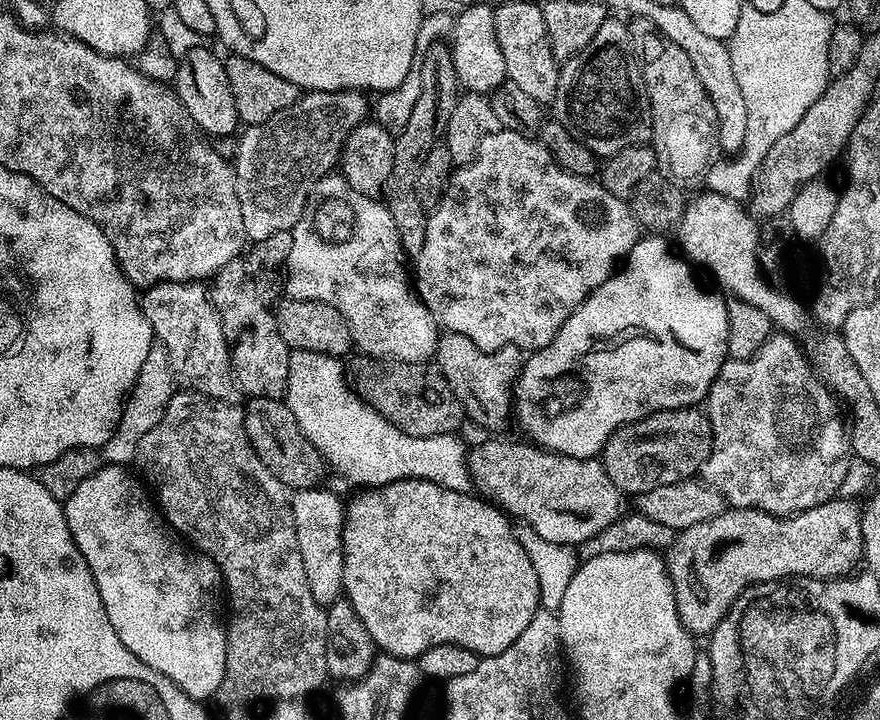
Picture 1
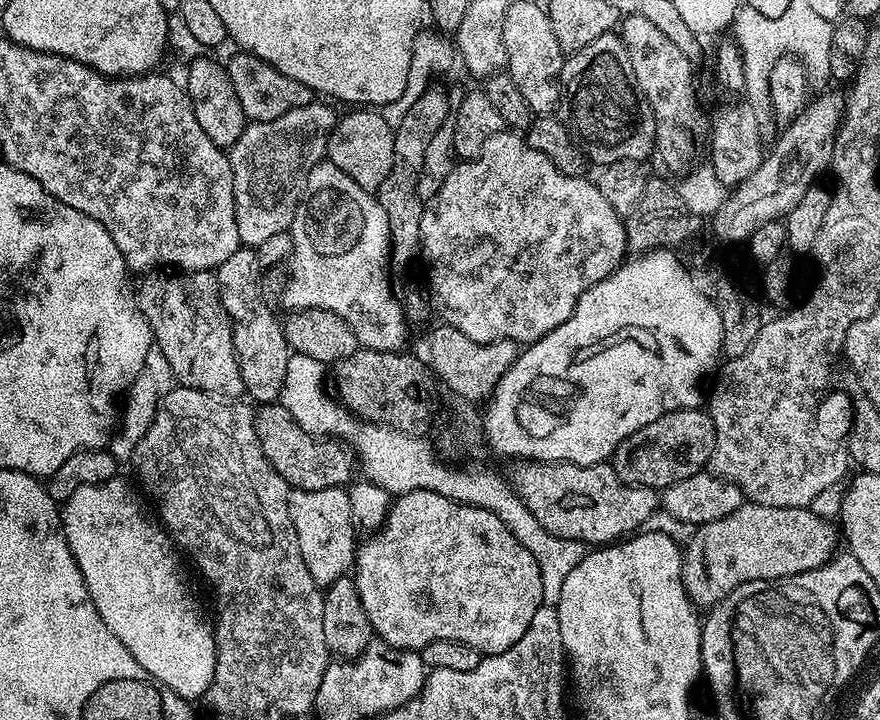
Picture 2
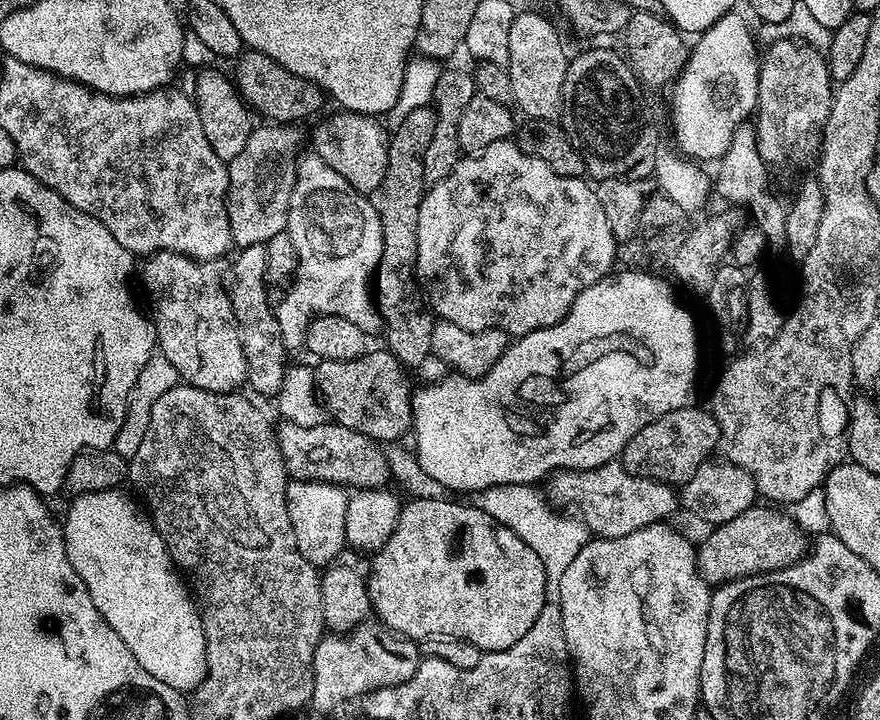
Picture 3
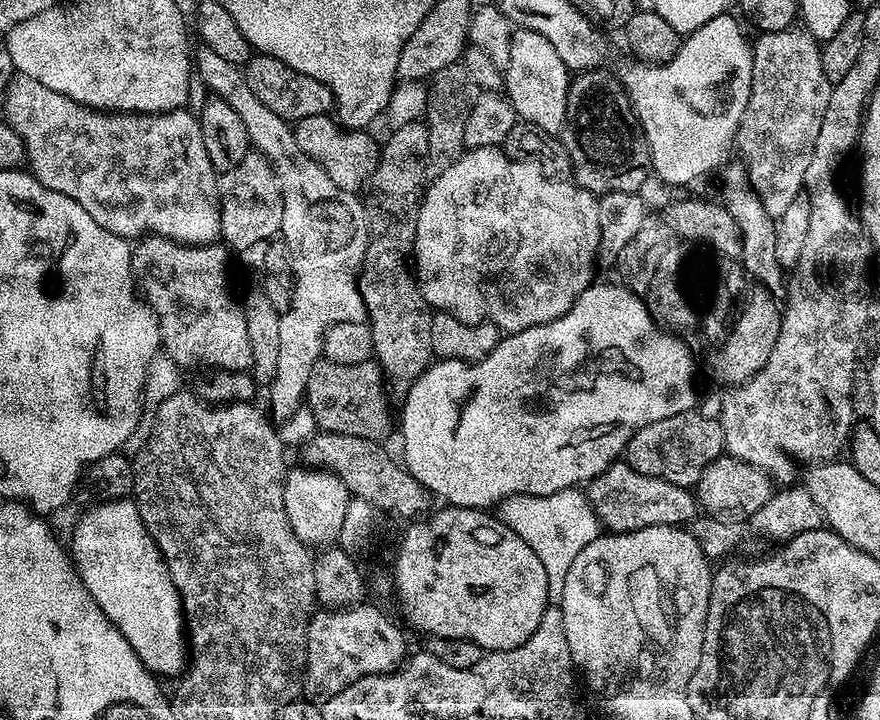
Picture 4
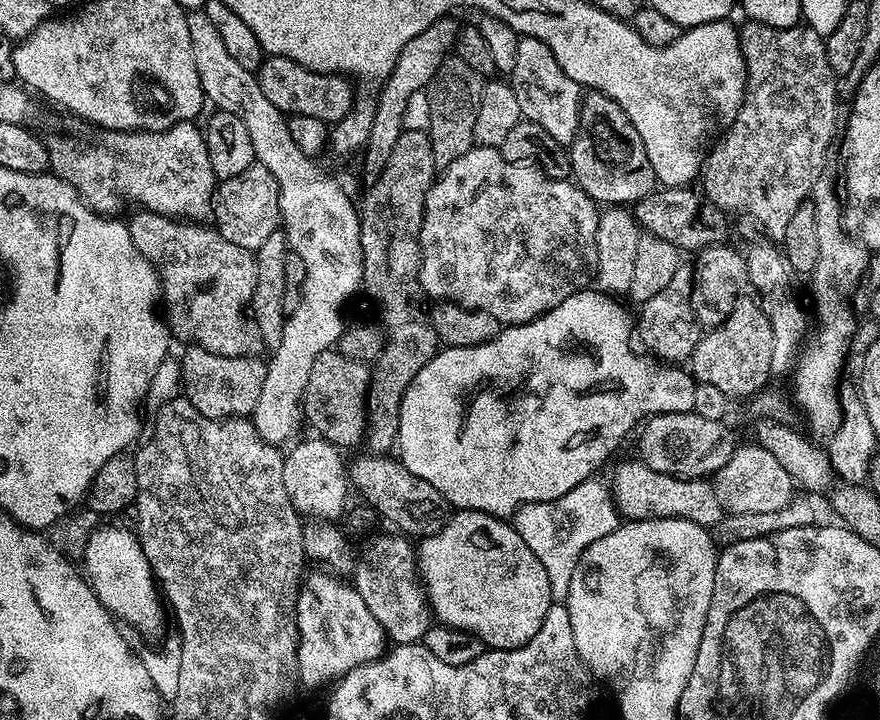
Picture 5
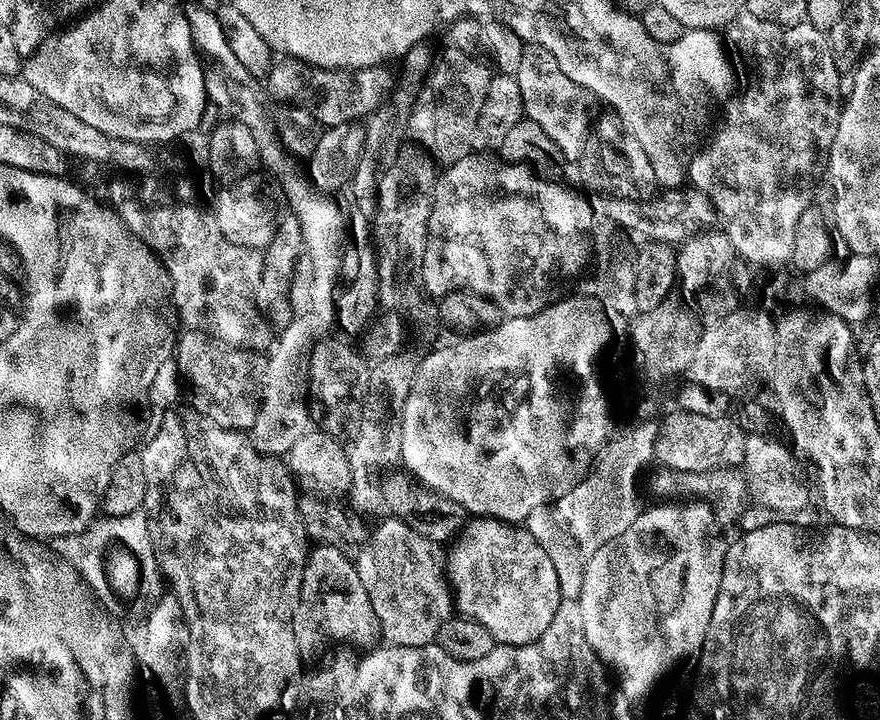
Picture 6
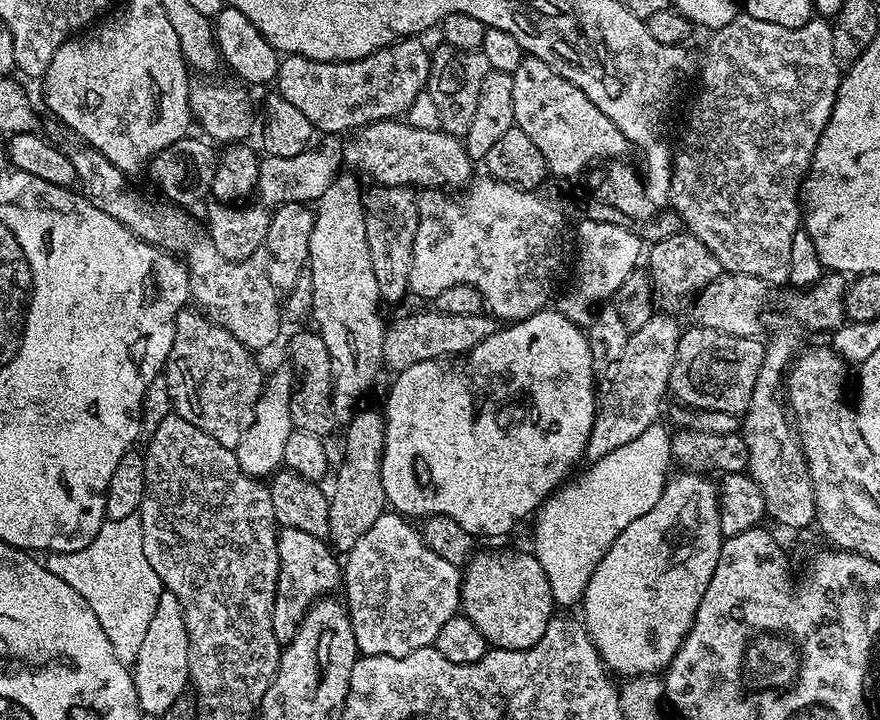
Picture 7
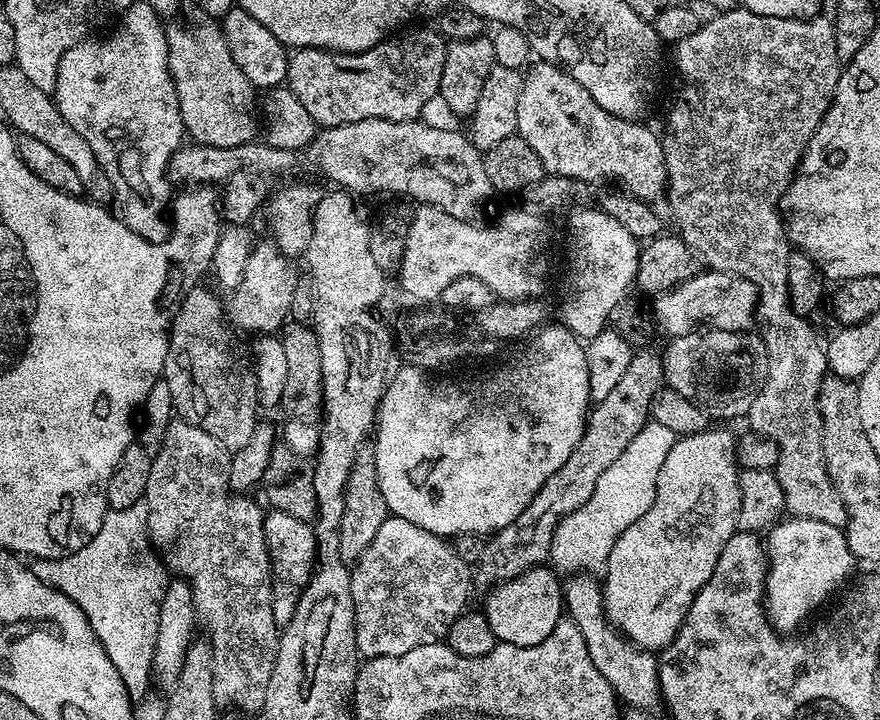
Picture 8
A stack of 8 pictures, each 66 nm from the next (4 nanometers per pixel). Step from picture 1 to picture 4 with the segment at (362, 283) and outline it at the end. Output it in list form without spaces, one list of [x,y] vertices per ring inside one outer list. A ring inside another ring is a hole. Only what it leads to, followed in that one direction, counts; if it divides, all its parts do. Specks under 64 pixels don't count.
[[[200,46],[194,52],[194,68],[204,79],[213,97],[230,102],[242,122],[246,122],[248,139],[255,151],[270,154],[272,167],[280,177],[284,194],[282,206],[283,240],[292,247],[296,258],[296,285],[287,308],[280,312],[278,326],[278,370],[267,385],[268,400],[272,403],[273,421],[284,422],[302,402],[302,368],[300,360],[312,362],[321,355],[324,331],[338,322],[365,322],[364,303],[355,279],[348,277],[348,256],[363,258],[367,254],[368,212],[363,199],[355,191],[341,188],[320,164],[296,148],[290,134],[289,121],[278,118],[274,110],[262,106],[254,98],[254,90],[246,82],[237,65],[226,62],[214,50]]]

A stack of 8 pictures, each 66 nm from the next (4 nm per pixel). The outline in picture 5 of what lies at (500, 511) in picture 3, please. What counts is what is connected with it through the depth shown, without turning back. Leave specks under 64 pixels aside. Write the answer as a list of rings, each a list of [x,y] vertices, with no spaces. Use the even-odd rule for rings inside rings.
[[[599,479],[583,480],[570,494],[562,498],[537,504],[523,504],[514,513],[514,527],[522,540],[534,550],[550,578],[553,597],[564,598],[584,552],[594,542],[606,538],[615,528],[620,527],[622,517],[616,511],[612,493],[599,484]]]

